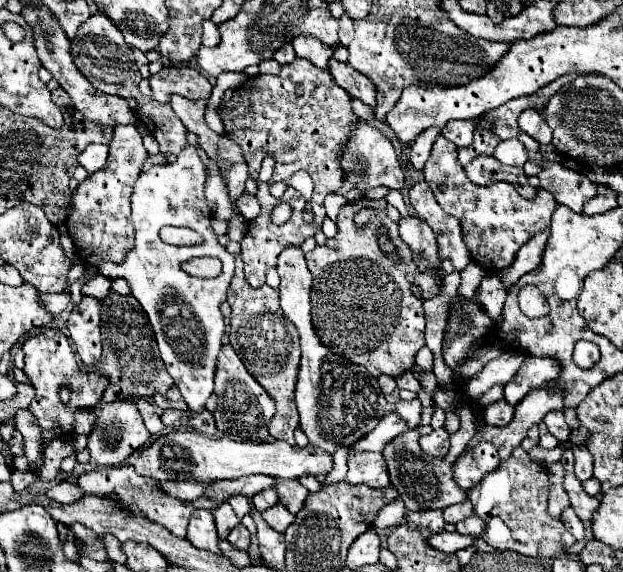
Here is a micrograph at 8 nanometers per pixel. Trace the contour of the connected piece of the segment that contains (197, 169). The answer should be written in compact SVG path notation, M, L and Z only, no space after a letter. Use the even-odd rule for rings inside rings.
M186 145L174 163L156 165L144 171L132 193L132 221L136 229L136 245L128 251L122 265L100 263L98 271L106 277L122 277L128 281L132 295L140 301L154 329L162 361L192 411L202 411L206 399L214 391L216 359L224 337L224 319L220 303L234 277L234 257L218 243L212 231L210 207L204 197L206 167L194 145ZM164 225L182 225L198 231L204 241L194 247L166 245L158 231ZM192 257L218 257L224 267L214 279L192 277L182 269L182 261Z

